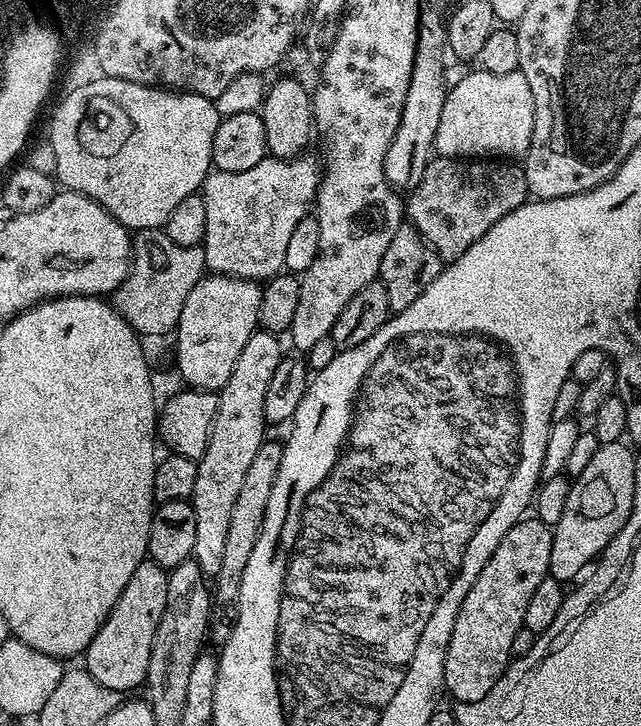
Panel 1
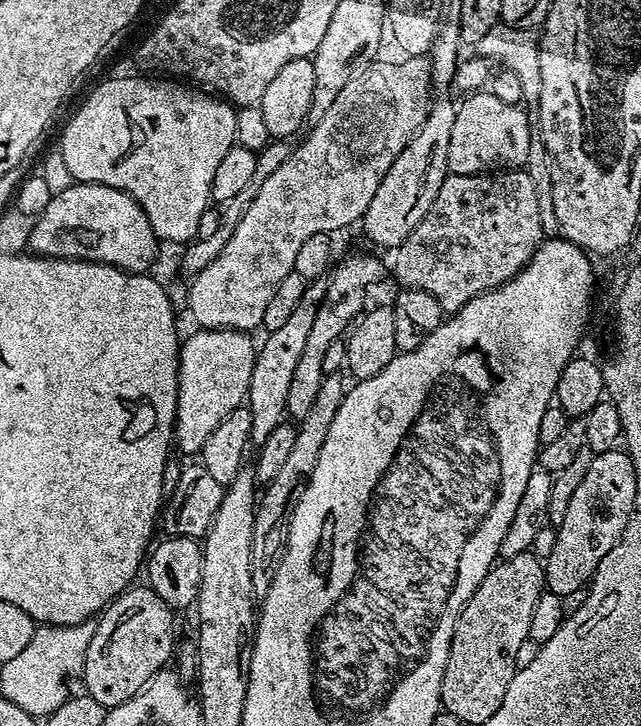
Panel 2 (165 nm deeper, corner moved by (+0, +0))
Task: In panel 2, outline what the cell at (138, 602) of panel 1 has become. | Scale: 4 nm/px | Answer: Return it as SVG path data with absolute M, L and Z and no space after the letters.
M129 586L108 601L95 621L89 646L84 651L83 687L105 709L129 700L155 672L167 665L164 663L167 660L169 662L174 652L173 609L162 598L158 598L153 588L136 587Z

